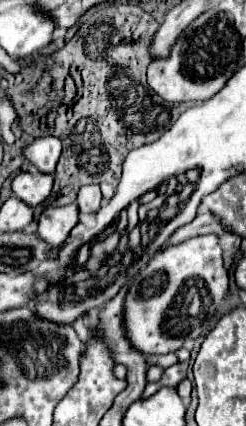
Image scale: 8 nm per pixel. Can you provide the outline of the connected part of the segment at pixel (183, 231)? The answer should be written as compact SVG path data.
M201 210L201 212L197 212L197 216L195 216L193 222L185 224L183 228L179 228L167 240L167 246L169 244L179 244L179 242L183 242L187 238L195 238L195 236L201 236L201 234L217 234L217 236L223 236L223 234L227 234L227 228L223 228L223 222L215 214L211 214L207 210Z

